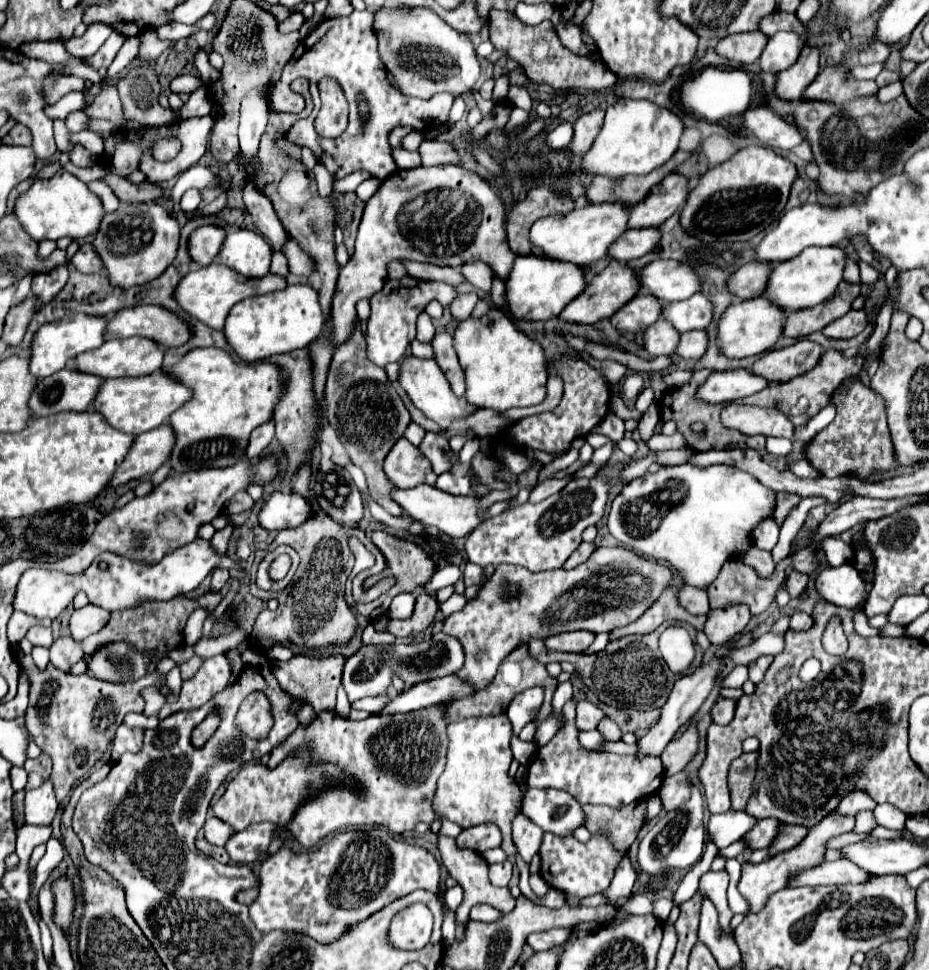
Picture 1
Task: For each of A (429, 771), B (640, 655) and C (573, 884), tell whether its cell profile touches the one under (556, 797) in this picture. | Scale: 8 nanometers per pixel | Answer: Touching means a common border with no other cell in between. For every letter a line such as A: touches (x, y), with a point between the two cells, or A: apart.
A: apart
B: apart
C: touches (557, 835)

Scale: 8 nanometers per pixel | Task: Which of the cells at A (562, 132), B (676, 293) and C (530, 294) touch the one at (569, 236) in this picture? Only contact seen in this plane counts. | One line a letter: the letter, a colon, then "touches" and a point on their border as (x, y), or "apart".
A: apart
B: apart
C: touches (563, 260)

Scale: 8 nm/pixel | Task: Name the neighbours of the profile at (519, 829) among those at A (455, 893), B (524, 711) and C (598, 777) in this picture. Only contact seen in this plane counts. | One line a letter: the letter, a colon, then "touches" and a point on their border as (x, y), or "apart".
A: apart
B: apart
C: apart

